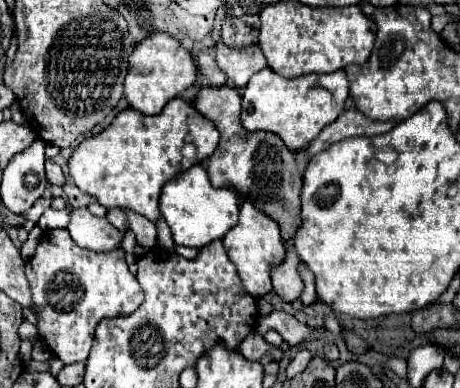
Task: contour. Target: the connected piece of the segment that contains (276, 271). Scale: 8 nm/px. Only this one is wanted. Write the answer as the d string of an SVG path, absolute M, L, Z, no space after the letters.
M287 242L285 246L285 260L281 264L273 264L271 266L271 282L273 282L273 290L285 300L285 302L293 302L297 300L297 296L303 292L303 280L299 278L299 258L297 252L293 250L293 246Z

